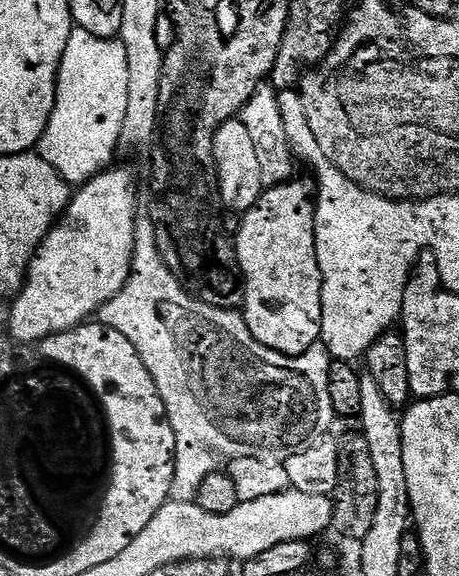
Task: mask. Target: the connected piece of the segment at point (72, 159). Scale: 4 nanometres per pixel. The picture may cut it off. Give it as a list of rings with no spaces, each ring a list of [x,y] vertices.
[[[75,28],[70,33],[68,47],[58,68],[58,84],[54,87],[54,110],[37,152],[71,187],[81,187],[97,173],[105,173],[115,164],[114,152],[120,149],[124,115],[128,115],[128,55],[121,40],[97,37],[88,31]]]

